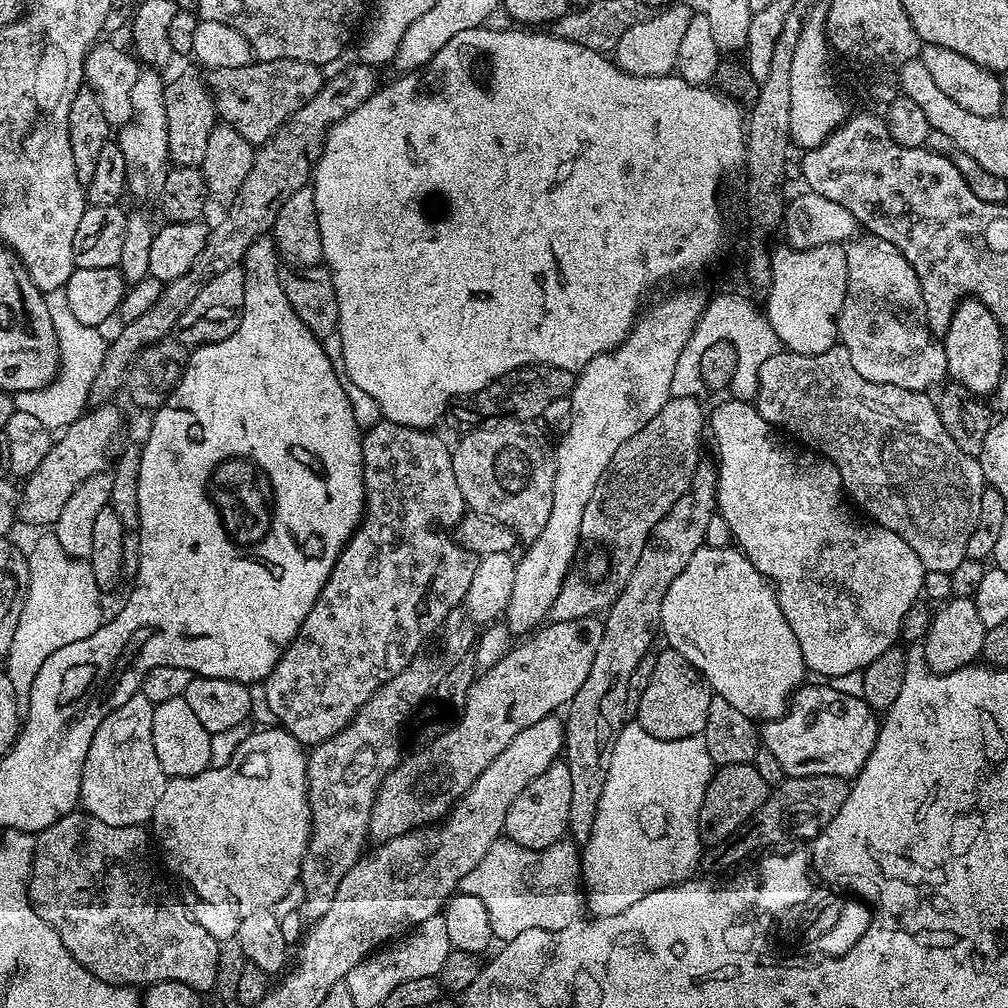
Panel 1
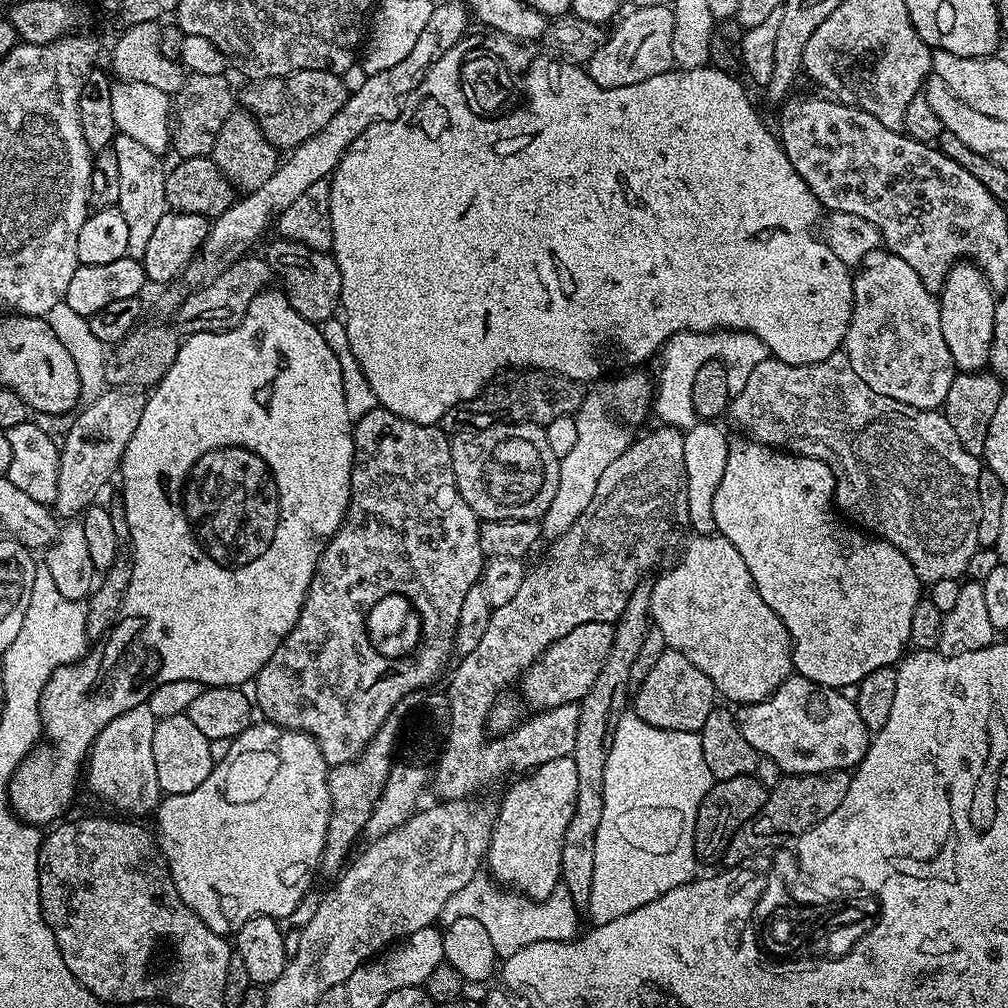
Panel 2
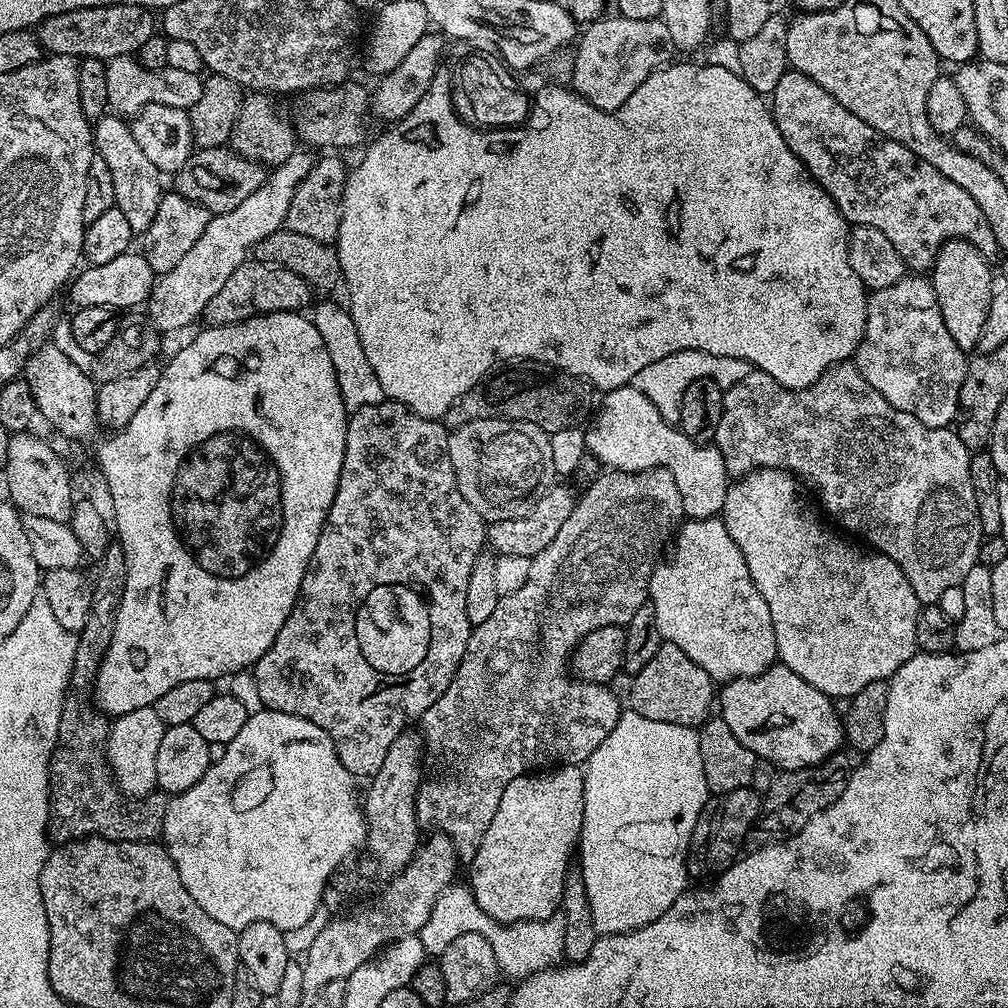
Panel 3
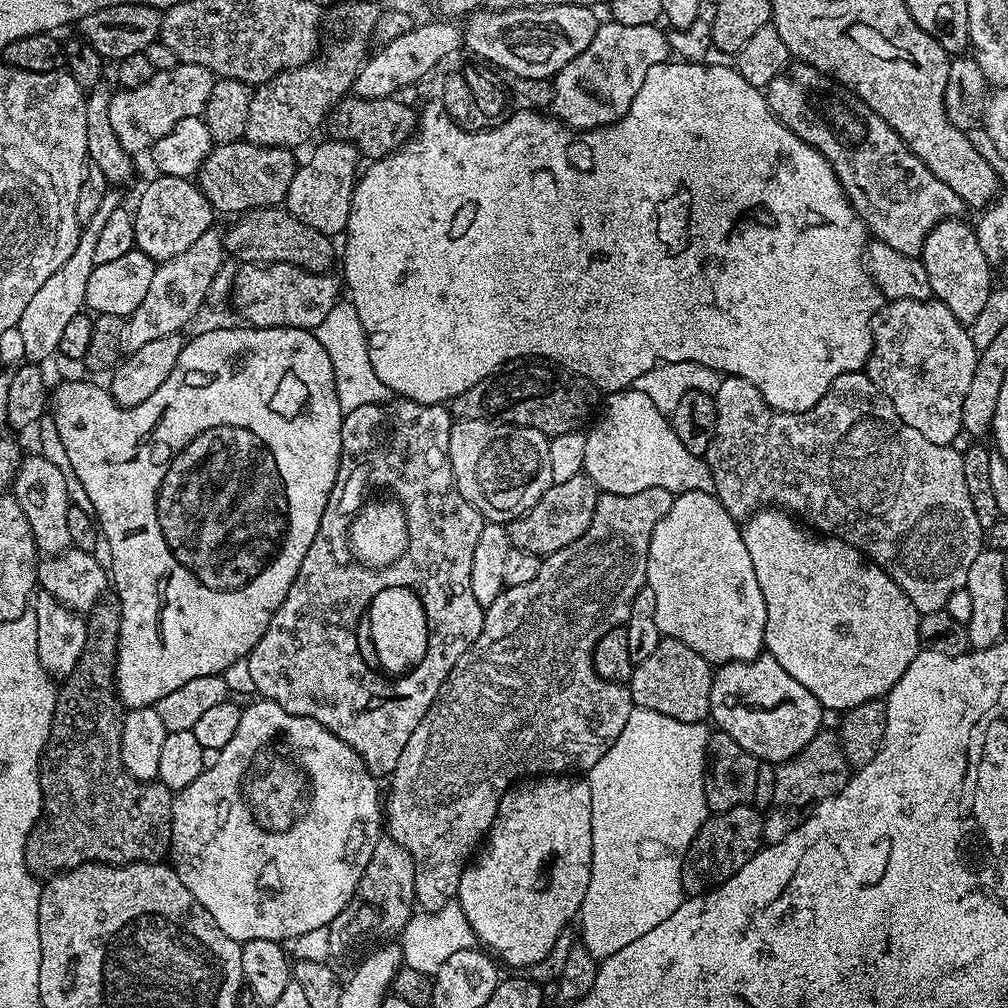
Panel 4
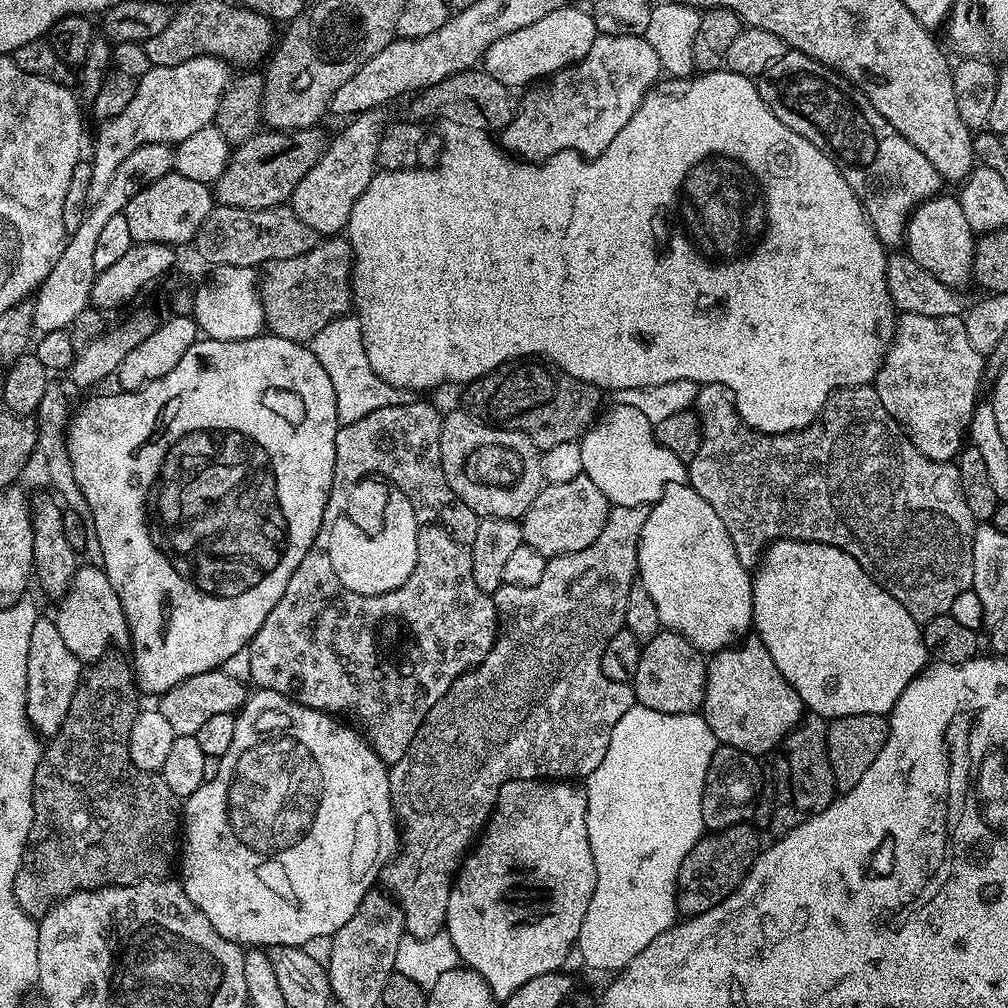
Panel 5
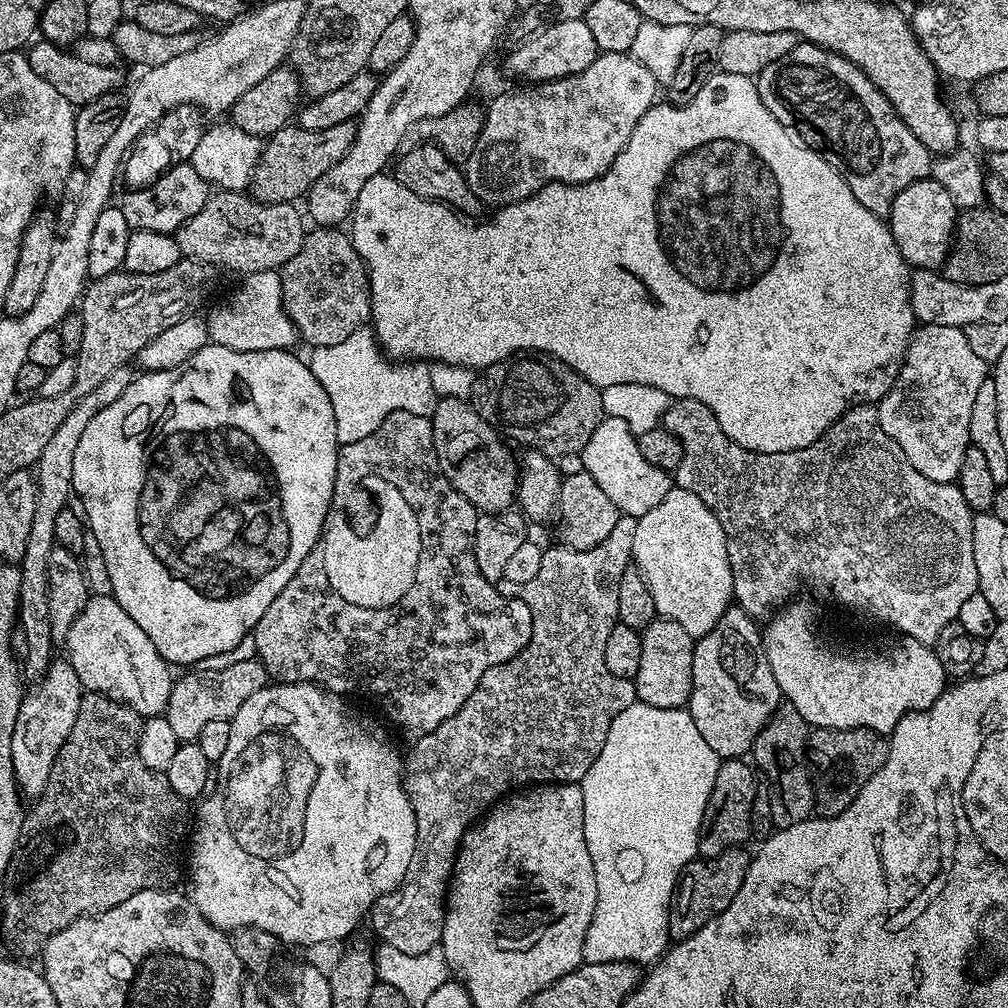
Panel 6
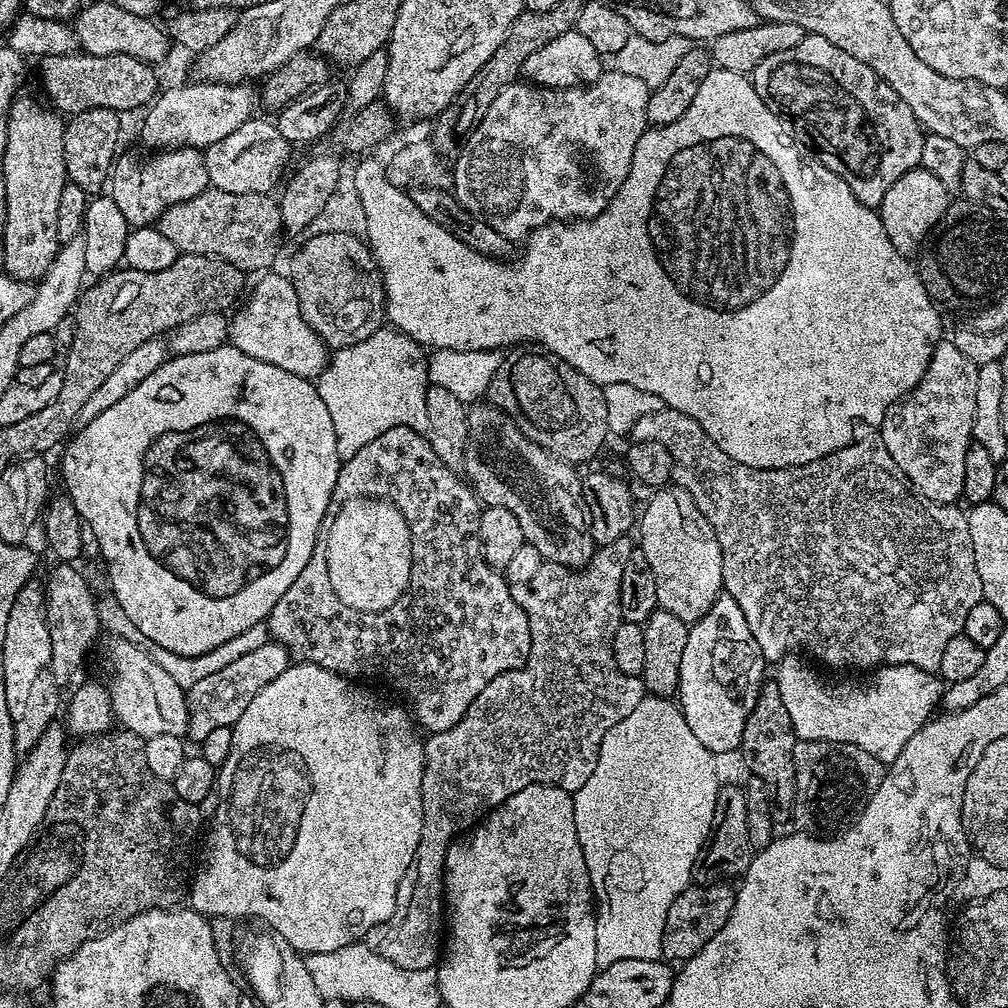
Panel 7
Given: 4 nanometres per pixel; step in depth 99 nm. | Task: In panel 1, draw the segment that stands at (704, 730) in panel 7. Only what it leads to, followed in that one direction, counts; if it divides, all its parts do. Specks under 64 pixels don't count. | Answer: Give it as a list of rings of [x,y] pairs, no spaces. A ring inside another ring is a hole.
[[[805,682],[797,688],[788,708],[778,718],[767,721],[762,728],[762,746],[778,758],[785,777],[789,776],[843,776],[855,778],[866,766],[870,750],[874,750],[876,735],[880,733],[877,713],[865,702],[864,697],[850,697],[832,688],[831,683]]]

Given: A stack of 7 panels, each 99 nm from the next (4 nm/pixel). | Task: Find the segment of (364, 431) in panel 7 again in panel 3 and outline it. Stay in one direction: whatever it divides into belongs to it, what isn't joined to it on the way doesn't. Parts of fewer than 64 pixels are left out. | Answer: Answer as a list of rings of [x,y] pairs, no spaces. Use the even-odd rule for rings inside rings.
[[[324,298],[324,301],[316,309],[314,309],[315,307],[311,309],[310,319],[314,322],[318,334],[322,334],[326,354],[330,354],[330,362],[334,362],[334,374],[338,378],[338,390],[342,394],[344,408],[351,414],[362,410],[362,406],[374,406],[386,397],[382,390],[382,382],[378,382],[378,374],[374,374],[374,370],[370,366],[370,358],[366,358],[366,350],[362,350],[362,342],[358,339],[358,326],[354,326],[354,318],[343,303],[335,304],[334,301],[328,299],[332,298]]]

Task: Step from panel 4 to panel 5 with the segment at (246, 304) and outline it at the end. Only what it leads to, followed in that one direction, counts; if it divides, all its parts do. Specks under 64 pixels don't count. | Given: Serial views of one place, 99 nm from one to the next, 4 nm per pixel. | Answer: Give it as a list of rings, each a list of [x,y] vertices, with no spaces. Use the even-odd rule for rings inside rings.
[[[324,238],[317,243],[314,250],[298,254],[298,258],[271,260],[263,265],[262,275],[258,280],[260,301],[264,311],[267,331],[278,338],[311,342],[314,334],[322,330],[336,317],[345,315],[353,307],[352,298],[352,245],[344,238]]]

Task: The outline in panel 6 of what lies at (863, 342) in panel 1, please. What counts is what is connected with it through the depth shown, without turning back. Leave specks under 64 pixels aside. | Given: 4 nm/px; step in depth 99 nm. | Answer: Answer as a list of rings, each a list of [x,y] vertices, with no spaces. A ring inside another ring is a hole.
[[[920,324],[916,331],[913,332],[912,341],[908,344],[908,349],[904,355],[904,365],[902,365],[900,372],[896,375],[896,381],[890,386],[890,390],[878,402],[876,413],[882,430],[886,430],[886,434],[891,440],[898,442],[902,454],[906,454],[910,466],[914,466],[914,470],[918,470],[918,474],[926,474],[926,478],[943,484],[951,484],[959,477],[962,470],[962,458],[966,458],[966,450],[972,443],[970,438],[970,413],[974,411],[974,398],[978,394],[978,389],[982,387],[982,382],[989,379],[989,376],[990,365],[982,358],[978,358],[978,354],[974,354],[974,349],[970,346],[970,342],[966,342],[966,334],[963,328]]]

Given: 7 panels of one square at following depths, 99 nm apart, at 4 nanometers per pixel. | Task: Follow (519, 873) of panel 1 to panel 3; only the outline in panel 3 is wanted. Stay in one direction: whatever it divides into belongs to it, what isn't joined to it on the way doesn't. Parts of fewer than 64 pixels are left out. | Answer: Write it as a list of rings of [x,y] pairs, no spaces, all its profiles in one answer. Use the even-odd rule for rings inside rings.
[[[453,882],[448,889],[434,902],[434,910],[430,910],[430,918],[426,918],[426,926],[422,926],[419,938],[429,957],[438,958],[458,938],[458,934],[482,934],[494,946],[494,958],[498,962],[501,973],[505,977],[523,978],[533,976],[547,968],[559,965],[564,954],[566,930],[563,919],[559,915],[548,920],[526,920],[523,924],[498,924],[478,906],[472,889],[464,882]]]

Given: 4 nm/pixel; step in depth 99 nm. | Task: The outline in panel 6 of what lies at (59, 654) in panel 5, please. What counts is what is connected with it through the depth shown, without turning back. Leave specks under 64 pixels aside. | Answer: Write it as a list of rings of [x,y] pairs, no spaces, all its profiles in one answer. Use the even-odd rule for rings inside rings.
[[[64,658],[53,659],[48,669],[44,671],[44,675],[33,684],[36,685],[33,686],[32,692],[23,693],[20,709],[14,722],[14,734],[10,742],[16,783],[19,791],[29,798],[42,794],[50,778],[50,770],[66,738],[70,738],[70,730],[74,730],[74,718],[78,718],[82,699],[78,674]]]

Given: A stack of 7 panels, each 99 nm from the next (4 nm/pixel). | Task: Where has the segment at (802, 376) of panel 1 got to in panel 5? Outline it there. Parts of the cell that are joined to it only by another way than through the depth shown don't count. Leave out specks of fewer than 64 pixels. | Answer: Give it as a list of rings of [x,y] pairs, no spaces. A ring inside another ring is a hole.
[[[722,384],[703,385],[696,393],[694,411],[700,418],[700,433],[704,435],[698,446],[698,454],[693,460],[687,461],[687,483],[693,490],[702,494],[710,506],[714,506],[718,518],[726,525],[730,533],[730,542],[734,542],[734,550],[738,550],[738,562],[750,570],[759,565],[764,549],[773,540],[809,540],[826,546],[836,546],[856,559],[861,566],[873,576],[910,614],[915,620],[927,622],[947,616],[953,605],[954,598],[963,591],[971,589],[974,578],[974,562],[972,561],[972,539],[978,527],[978,521],[970,514],[970,506],[966,506],[966,498],[962,494],[962,482],[958,478],[955,463],[943,460],[931,460],[917,450],[912,441],[897,424],[886,406],[882,406],[882,398],[878,398],[875,387],[859,384],[853,388],[838,388],[831,398],[824,403],[824,409],[812,424],[806,425],[797,432],[787,432],[777,436],[765,436],[763,432],[756,432],[744,423],[731,392]]]

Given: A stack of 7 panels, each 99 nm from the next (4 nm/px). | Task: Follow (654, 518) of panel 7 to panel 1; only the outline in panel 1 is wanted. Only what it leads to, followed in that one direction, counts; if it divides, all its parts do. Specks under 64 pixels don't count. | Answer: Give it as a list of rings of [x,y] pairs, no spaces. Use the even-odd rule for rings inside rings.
[[[705,546],[696,551],[694,558],[690,558],[690,562],[686,562],[686,570],[682,570],[682,574],[678,574],[678,578],[674,578],[674,582],[670,582],[670,590],[666,590],[666,594],[662,598],[660,627],[663,639],[664,636],[668,639],[666,641],[667,647],[673,648],[678,654],[682,654],[682,658],[686,658],[686,662],[693,664],[704,675],[705,680],[708,681],[709,688],[712,689],[715,695],[726,698],[726,702],[730,702],[730,706],[734,706],[734,710],[742,710],[742,714],[746,714],[757,722],[767,722],[782,715],[788,708],[788,701],[792,699],[797,688],[805,683],[806,669],[804,659],[802,658],[802,646],[798,646],[798,638],[794,638],[794,630],[790,630],[790,622],[786,622],[786,618],[782,614],[780,604],[776,600],[775,588],[744,557],[743,552],[735,546],[726,548],[710,548]]]

